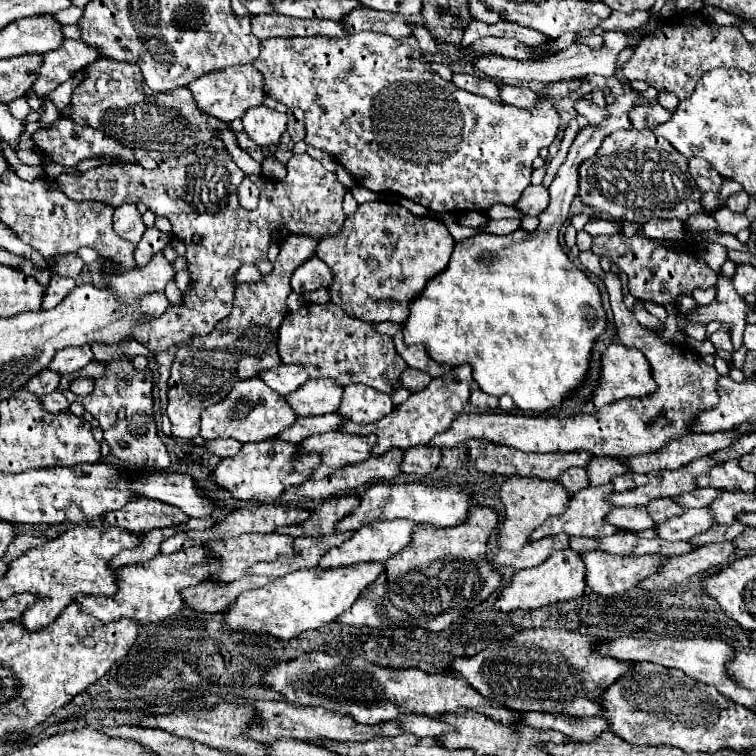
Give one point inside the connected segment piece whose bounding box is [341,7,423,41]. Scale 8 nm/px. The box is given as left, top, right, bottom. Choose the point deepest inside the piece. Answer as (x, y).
(392, 24)

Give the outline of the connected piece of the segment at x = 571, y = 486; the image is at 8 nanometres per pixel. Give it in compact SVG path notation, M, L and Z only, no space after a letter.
M573 467L567 469L565 473L561 473L561 477L557 479L561 481L561 485L565 485L565 491L569 493L569 497L573 497L577 491L581 491L583 487L587 487L587 473L583 467Z

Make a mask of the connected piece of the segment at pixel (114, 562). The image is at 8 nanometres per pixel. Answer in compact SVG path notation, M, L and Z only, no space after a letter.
M153 529L141 534L141 543L133 549L124 550L114 556L110 561L110 567L116 570L127 564L151 560L159 554L159 545L163 540L164 537L162 531L159 529Z

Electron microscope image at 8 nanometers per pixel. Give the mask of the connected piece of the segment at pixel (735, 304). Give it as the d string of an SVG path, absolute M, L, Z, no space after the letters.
M719 275L719 283L717 283L717 297L713 303L709 305L701 305L695 307L693 311L687 311L685 317L685 325L689 323L711 323L711 321L721 321L721 323L729 323L733 327L733 349L737 351L743 345L743 329L745 329L745 315L747 311L751 311L747 307L747 303L737 295L737 291L733 289L731 279L721 277Z

